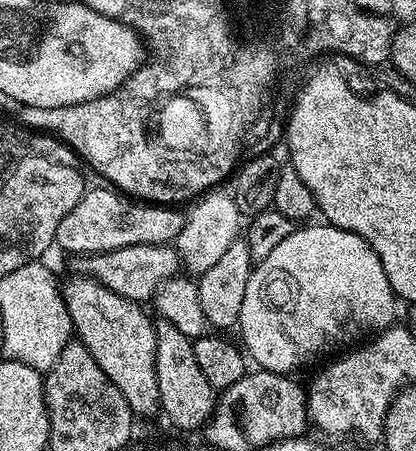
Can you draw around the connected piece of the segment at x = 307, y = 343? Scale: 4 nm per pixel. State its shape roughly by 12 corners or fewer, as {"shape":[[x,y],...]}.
{"shape":[[327,222],[253,267],[238,340],[295,373],[397,323],[375,250]]}

